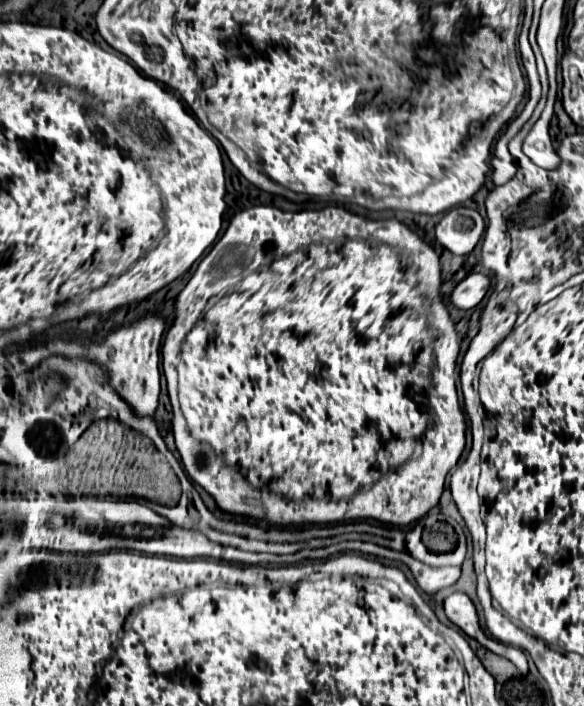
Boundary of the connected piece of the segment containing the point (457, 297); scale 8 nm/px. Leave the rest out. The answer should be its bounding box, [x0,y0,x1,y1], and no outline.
[450,274,490,310]

